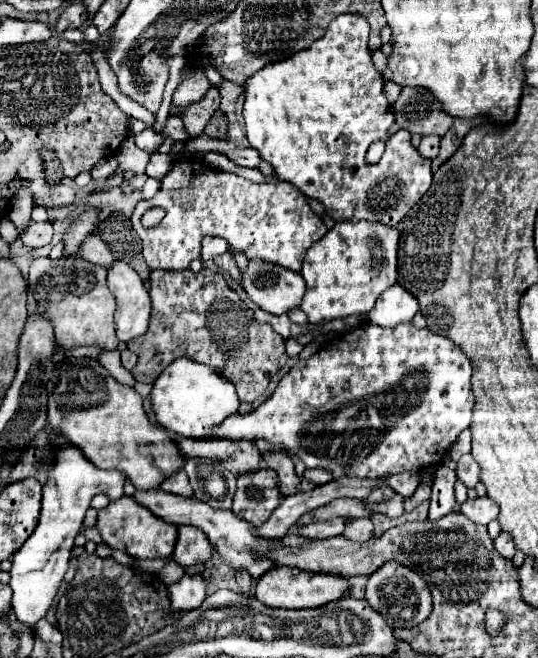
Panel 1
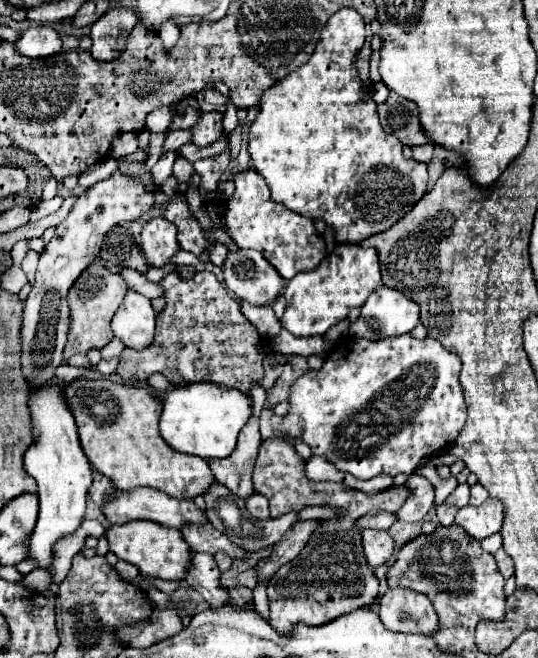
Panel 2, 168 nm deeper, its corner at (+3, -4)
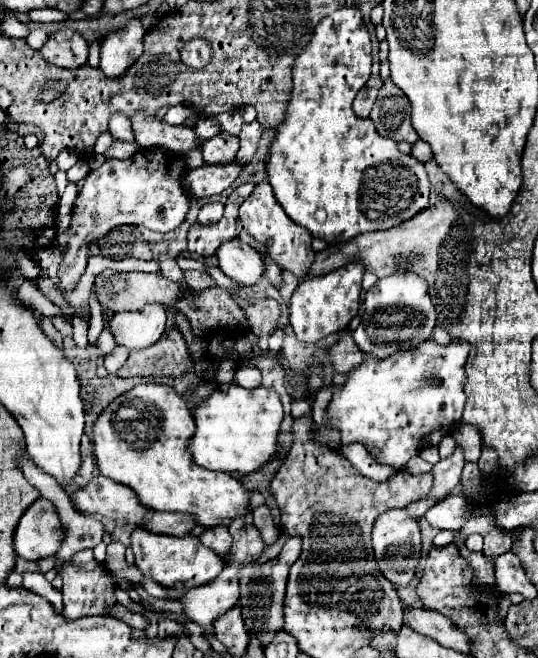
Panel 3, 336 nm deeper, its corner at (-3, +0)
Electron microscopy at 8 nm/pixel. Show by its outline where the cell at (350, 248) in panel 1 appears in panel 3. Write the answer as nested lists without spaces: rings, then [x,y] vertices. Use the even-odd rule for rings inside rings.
[[[364,263],[344,265],[344,269],[336,269],[332,273],[320,277],[306,277],[298,283],[296,291],[290,299],[290,315],[288,323],[294,329],[296,337],[306,343],[316,343],[330,333],[338,333],[348,327],[350,319],[358,313],[358,301],[362,291],[362,277],[366,273]]]

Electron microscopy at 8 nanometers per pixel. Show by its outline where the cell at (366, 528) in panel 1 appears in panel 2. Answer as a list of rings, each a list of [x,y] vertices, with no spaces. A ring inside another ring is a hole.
[[[364,529],[362,531],[362,545],[364,545],[366,559],[368,559],[370,567],[386,565],[388,559],[394,555],[394,539],[388,535],[388,531]]]

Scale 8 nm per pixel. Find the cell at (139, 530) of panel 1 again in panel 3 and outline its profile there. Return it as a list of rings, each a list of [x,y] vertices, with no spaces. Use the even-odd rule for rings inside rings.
[[[136,527],[130,535],[130,547],[134,551],[136,557],[136,567],[150,579],[154,579],[156,583],[164,585],[164,587],[174,587],[176,595],[190,589],[190,587],[198,587],[204,583],[210,583],[212,579],[216,579],[224,567],[224,561],[208,547],[204,547],[200,543],[198,537],[188,535],[188,537],[168,537],[168,535],[160,535],[160,533],[148,533],[148,529],[144,527]]]

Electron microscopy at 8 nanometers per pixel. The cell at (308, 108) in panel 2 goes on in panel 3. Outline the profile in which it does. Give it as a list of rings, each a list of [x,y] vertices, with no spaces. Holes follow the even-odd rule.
[[[358,7],[338,9],[320,21],[320,25],[314,29],[312,41],[296,57],[296,65],[292,69],[294,87],[288,99],[286,117],[276,127],[276,135],[270,145],[270,157],[266,161],[268,181],[274,189],[276,201],[282,205],[286,215],[294,223],[306,227],[314,237],[322,237],[328,243],[344,243],[366,231],[390,229],[428,207],[430,181],[424,165],[412,155],[400,153],[396,141],[380,137],[370,119],[360,119],[352,111],[356,93],[370,77],[370,53],[370,33]],[[320,207],[326,211],[324,223],[314,219],[314,211]]]

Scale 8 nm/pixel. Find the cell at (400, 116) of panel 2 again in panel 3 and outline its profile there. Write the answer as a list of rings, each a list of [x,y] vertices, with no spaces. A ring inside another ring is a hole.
[[[390,79],[384,81],[384,87],[380,89],[372,107],[370,119],[382,137],[408,143],[416,143],[420,139],[410,123],[410,101]]]

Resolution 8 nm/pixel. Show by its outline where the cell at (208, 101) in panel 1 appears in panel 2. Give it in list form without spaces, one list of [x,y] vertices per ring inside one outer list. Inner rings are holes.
[[[204,113],[198,125],[192,127],[192,143],[198,147],[208,147],[216,143],[220,135],[224,135],[220,113]]]

